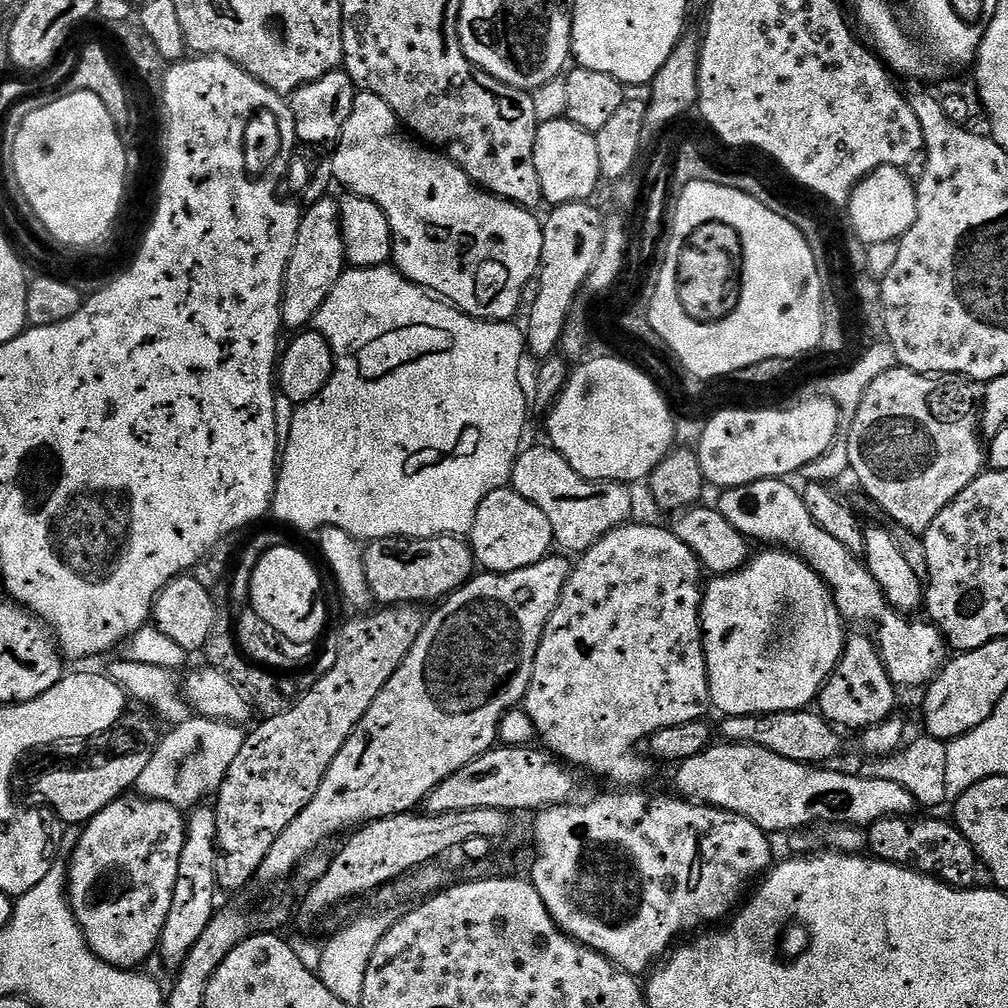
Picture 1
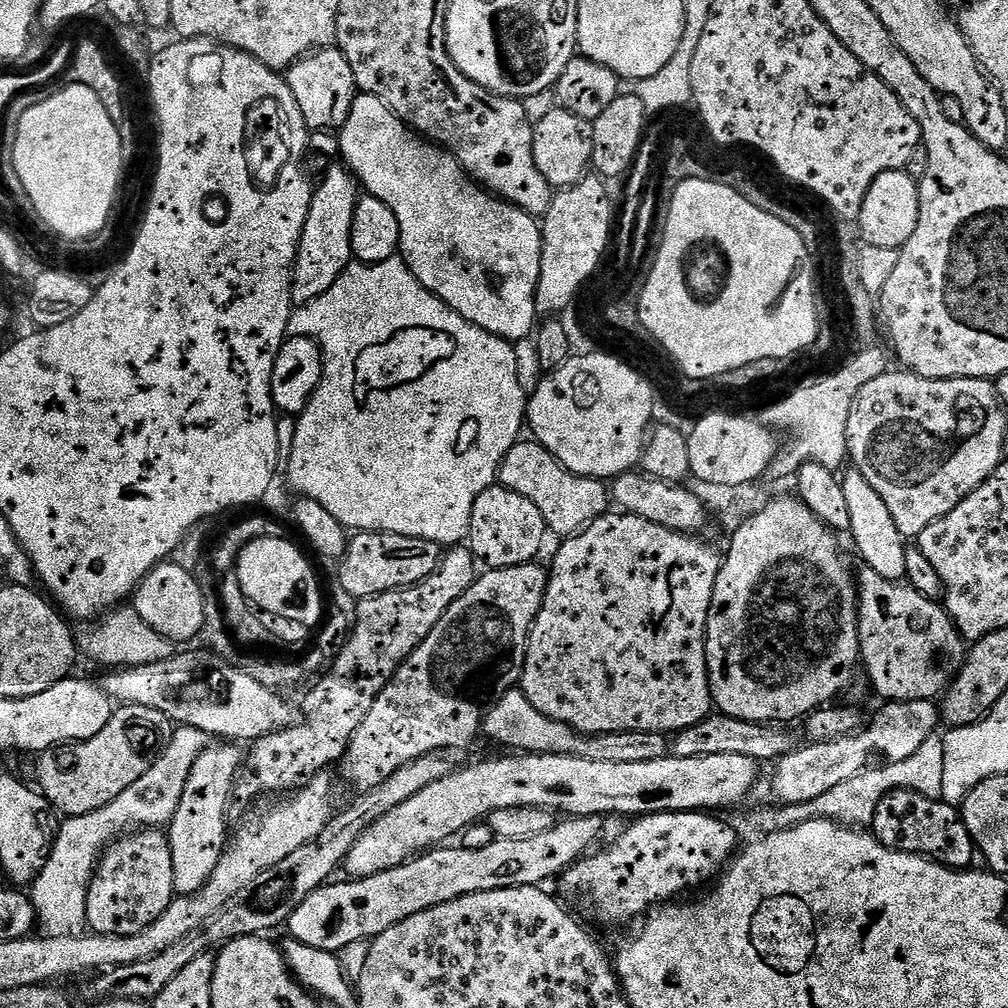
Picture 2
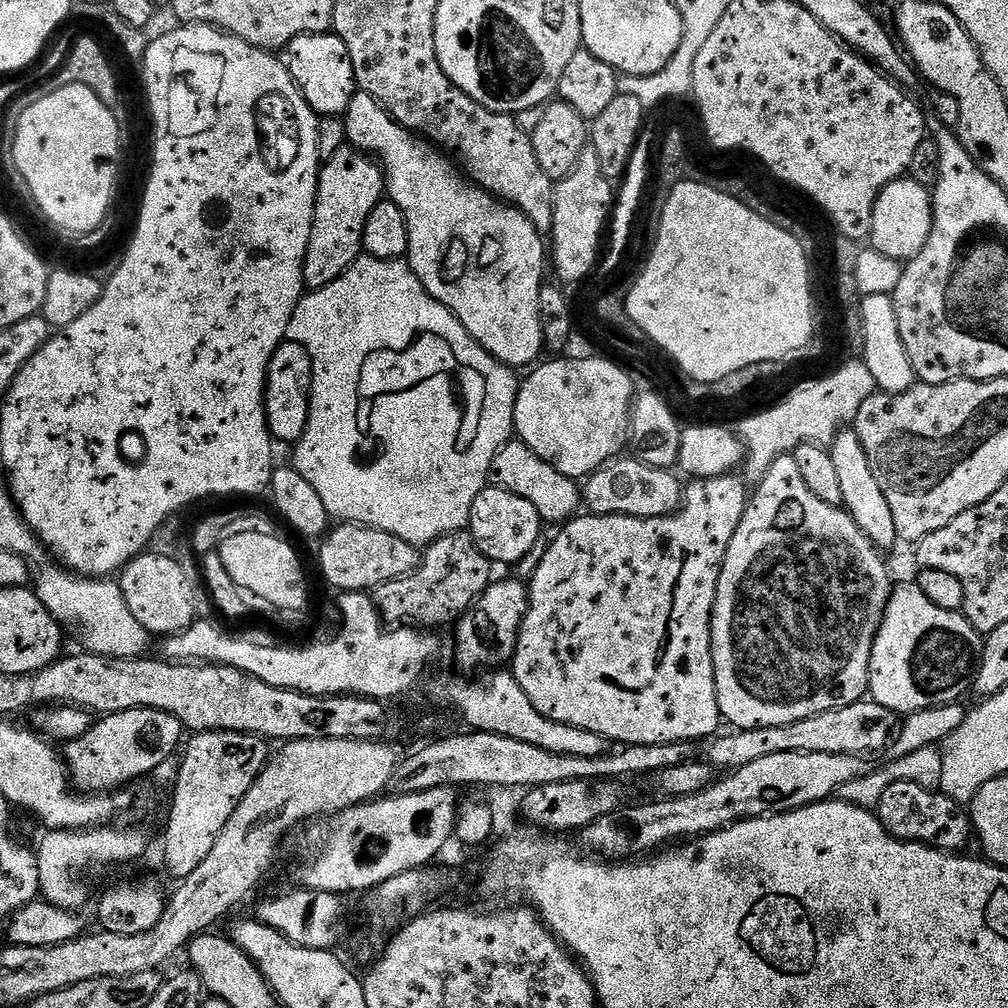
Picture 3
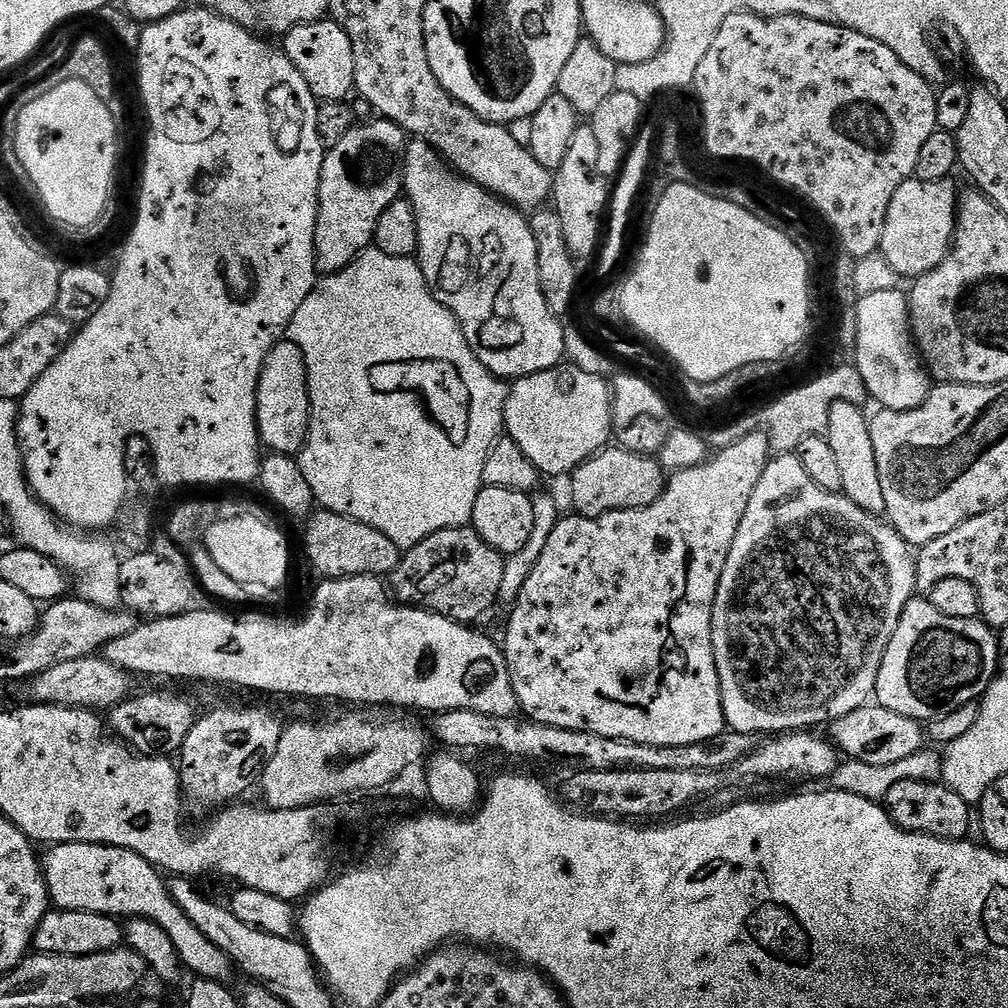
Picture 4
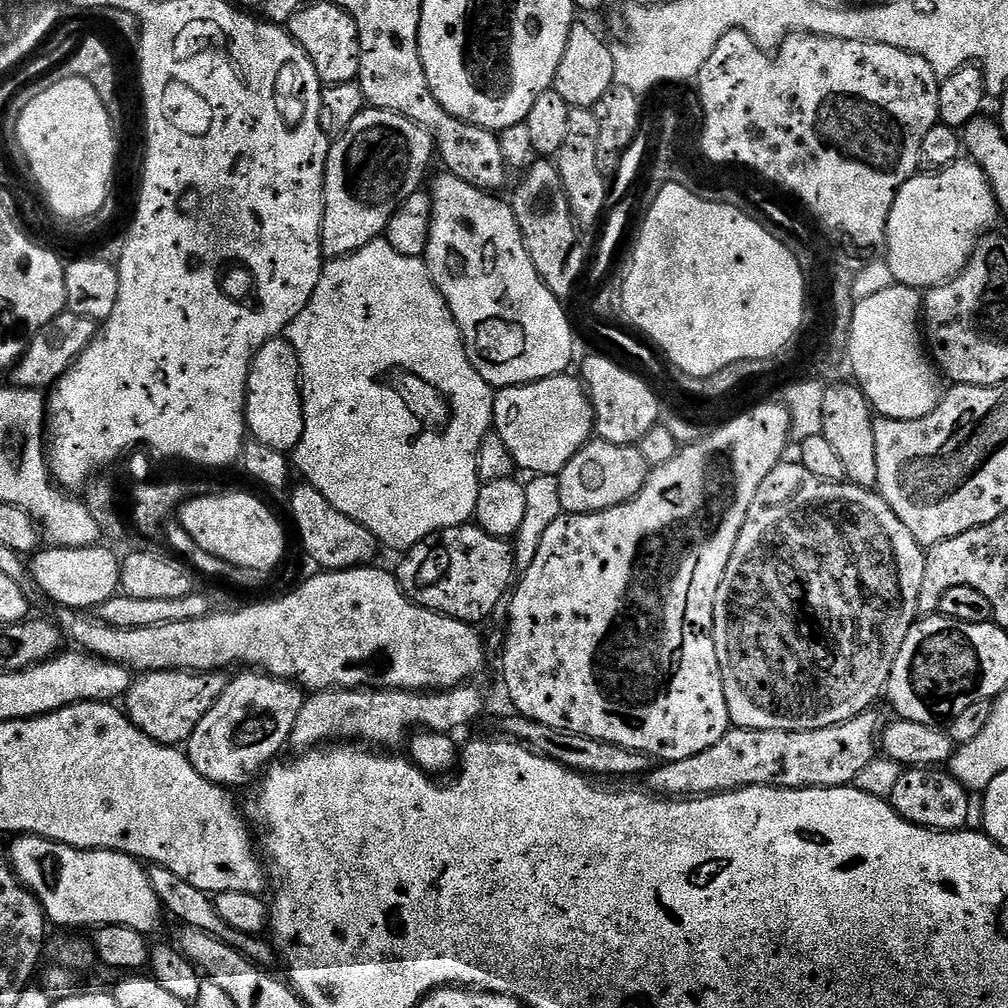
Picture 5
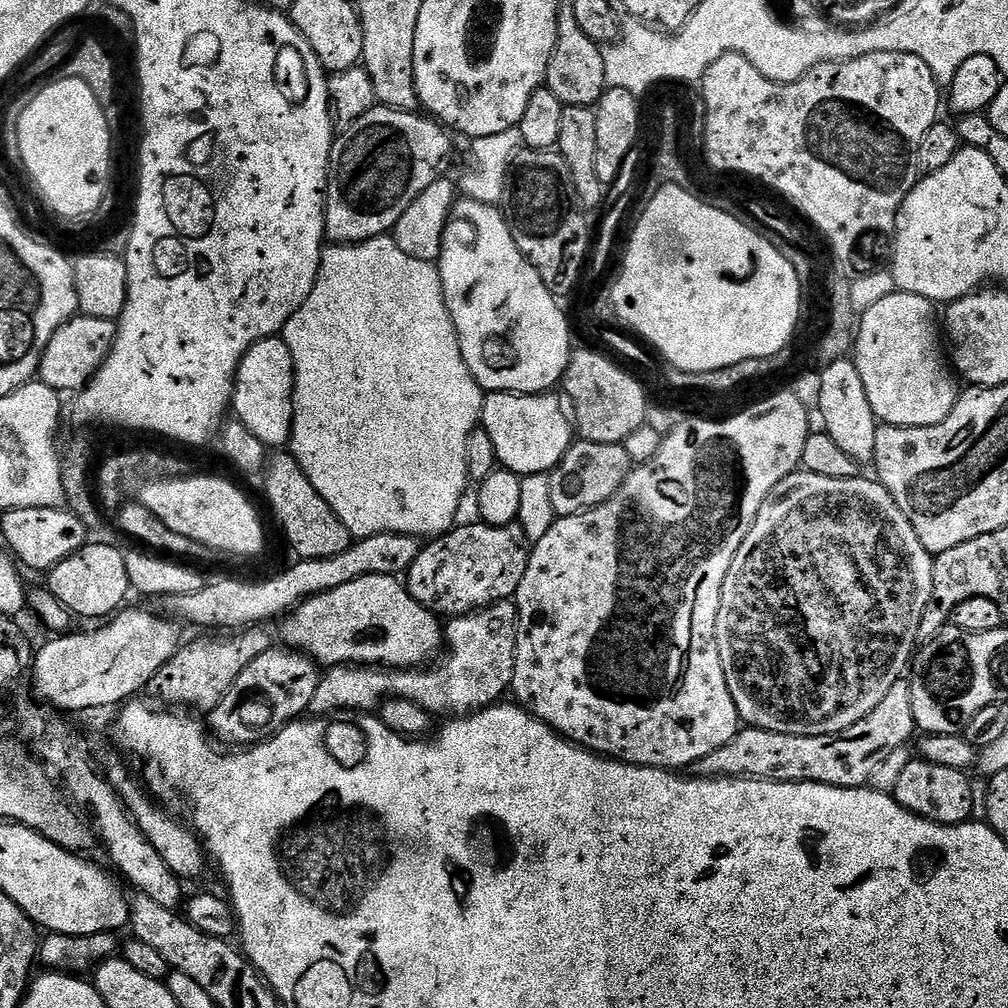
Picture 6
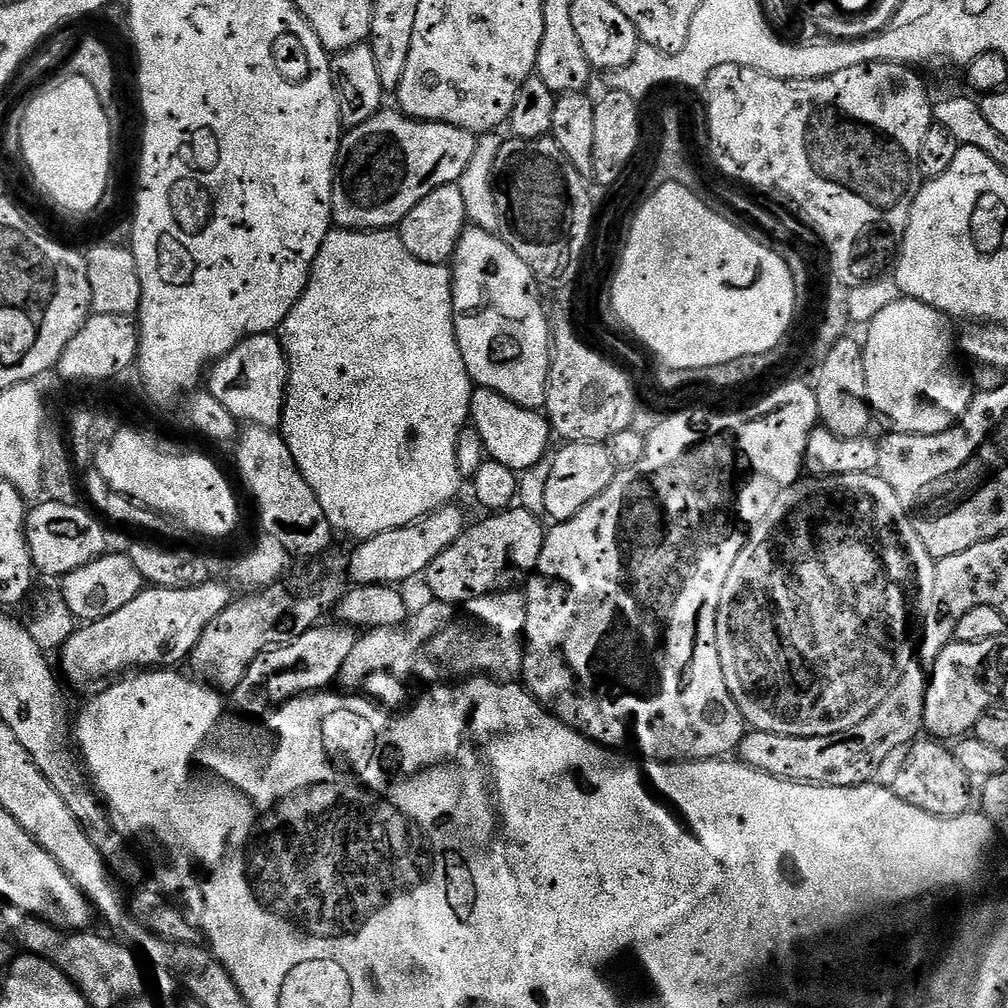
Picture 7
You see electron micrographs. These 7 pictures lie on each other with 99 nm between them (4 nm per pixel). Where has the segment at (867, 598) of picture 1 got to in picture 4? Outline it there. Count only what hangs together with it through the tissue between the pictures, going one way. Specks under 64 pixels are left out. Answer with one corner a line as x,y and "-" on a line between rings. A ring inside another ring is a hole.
914,598
906,610
902,610
902,618
898,618
898,630
894,630
890,646
886,646
882,670
878,670
875,699
881,708
894,710
894,714
902,714
906,718
921,722
940,720
943,716
954,714
958,706
966,706
966,702
979,701
996,679
999,668
998,636
983,619
950,618
942,614
942,610
934,610
927,598

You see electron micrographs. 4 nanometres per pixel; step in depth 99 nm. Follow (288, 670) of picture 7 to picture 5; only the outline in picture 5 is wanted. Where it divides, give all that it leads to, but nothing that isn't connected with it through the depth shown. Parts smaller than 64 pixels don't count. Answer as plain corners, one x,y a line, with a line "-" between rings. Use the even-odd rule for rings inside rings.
259,670
241,672
244,672
241,676
233,675
229,679
218,702
186,741
194,770
210,783
221,784
229,790
236,790
239,784
248,784
252,779
255,781
281,755
284,744
286,748
291,741
298,710
302,710
306,699
300,685
290,680
279,680

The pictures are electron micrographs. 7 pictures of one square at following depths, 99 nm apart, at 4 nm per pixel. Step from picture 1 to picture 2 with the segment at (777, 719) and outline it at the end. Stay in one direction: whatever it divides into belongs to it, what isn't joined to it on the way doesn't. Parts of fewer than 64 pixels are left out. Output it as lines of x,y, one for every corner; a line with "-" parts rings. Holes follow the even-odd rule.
710,714
702,722
675,733
670,752
678,758
706,758
706,754
746,754
746,758
754,758
757,762
775,762
798,747
795,734
784,728
787,727
775,723
755,724
742,718

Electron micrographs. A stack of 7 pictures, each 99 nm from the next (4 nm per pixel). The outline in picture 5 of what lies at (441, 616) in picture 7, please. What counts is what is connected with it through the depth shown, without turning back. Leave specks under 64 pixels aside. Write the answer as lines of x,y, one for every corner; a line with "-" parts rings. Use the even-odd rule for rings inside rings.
466,683
459,688
426,692
404,692
401,688
325,688
322,692
312,692
305,699
302,710
298,710
298,722
294,722
290,744
300,748
296,750
311,750
331,741
328,740
331,736
361,736
368,743
365,745
392,750
395,744
403,745
417,730
456,734
459,728
474,723
484,712
484,696
472,687
476,686

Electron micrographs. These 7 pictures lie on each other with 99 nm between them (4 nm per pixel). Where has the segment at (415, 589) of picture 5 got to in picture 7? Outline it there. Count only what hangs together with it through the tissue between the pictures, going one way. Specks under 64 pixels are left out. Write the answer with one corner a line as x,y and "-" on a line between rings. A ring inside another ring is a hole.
513,506
504,509
502,512
485,515
485,520
469,523
460,535
424,572
423,583
428,583
428,588
433,593
435,599
440,600
443,604
462,605
468,600
473,600
479,596
488,596
491,592
507,592
515,589
519,582
527,581
528,577
536,570
538,554
542,554
544,545
545,525
540,525
541,517
521,506

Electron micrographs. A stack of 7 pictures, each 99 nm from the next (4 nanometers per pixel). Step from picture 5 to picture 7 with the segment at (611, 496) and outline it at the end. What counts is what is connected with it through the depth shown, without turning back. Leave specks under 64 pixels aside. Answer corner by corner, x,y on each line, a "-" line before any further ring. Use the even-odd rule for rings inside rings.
574,440
557,447
557,457
546,483
543,515
549,517
549,521
552,522
569,520
574,514
578,514
578,510
582,510
582,506
586,506
586,502
594,502
594,498
598,498
598,494
602,494
602,490
610,486
617,471
607,443
595,444
589,440
586,442

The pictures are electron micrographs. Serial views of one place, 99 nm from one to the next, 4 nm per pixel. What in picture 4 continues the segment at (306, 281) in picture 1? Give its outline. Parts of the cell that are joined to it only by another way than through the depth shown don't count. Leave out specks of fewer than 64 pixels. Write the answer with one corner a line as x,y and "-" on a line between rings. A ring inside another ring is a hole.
372,119
357,123
338,146
325,151
314,230
317,273
340,272
373,247
378,218
404,192
404,155
410,137
394,122

